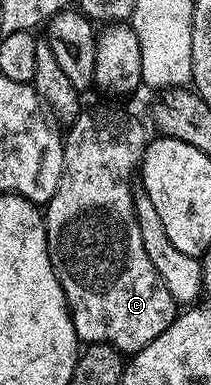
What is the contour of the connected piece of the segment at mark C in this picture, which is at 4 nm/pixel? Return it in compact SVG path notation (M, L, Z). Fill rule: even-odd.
M113 107L82 110L68 131L69 136L66 134L63 139L65 167L61 180L43 211L51 265L69 302L78 340L85 345L106 343L120 353L136 353L155 341L179 314L179 304L173 300L155 265L151 265L147 249L143 249L137 217L131 217L133 199L127 199L127 189L131 186L127 171L140 164L147 134L135 120ZM107 245L123 245L125 249L121 253L109 253Z

